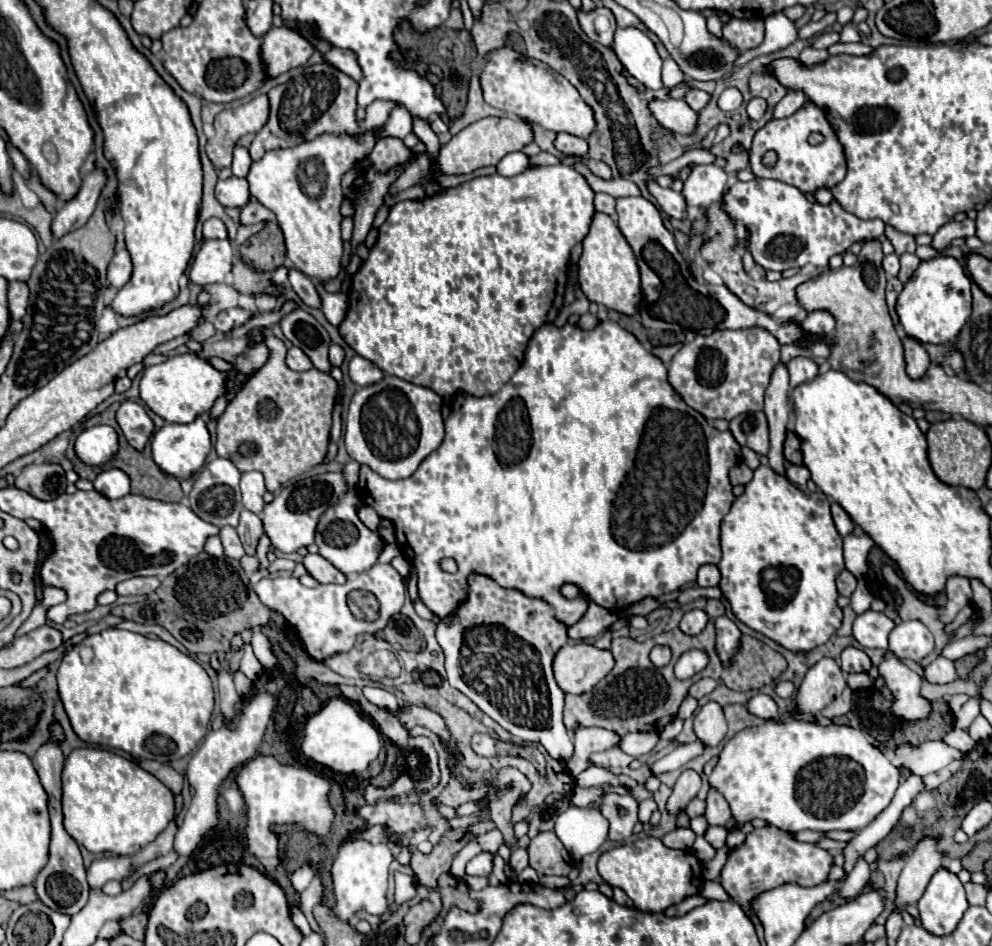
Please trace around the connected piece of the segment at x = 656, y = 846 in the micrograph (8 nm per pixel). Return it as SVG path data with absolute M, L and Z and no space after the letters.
M646 836L630 844L620 844L600 854L600 876L614 888L622 888L642 912L664 912L668 906L694 896L702 884L702 862L690 850L672 850L660 838Z

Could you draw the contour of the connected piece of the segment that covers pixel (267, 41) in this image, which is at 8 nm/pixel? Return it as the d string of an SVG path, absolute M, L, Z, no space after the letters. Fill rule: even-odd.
M286 26L270 28L260 46L260 60L266 68L268 80L302 66L312 54L312 44L296 28Z

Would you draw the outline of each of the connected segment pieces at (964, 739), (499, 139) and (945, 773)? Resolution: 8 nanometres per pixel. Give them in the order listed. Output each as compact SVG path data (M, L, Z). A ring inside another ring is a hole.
M953 728L943 740L949 746L958 748L964 754L970 752L976 745L976 742L970 738L967 730L957 728Z
M484 118L484 120L470 124L468 128L458 132L456 136L452 136L450 142L440 148L440 152L436 156L434 172L444 174L444 176L456 176L456 174L470 174L470 172L484 168L484 166L496 166L500 162L500 158L504 158L510 152L522 150L528 142L532 142L532 130L526 120Z
M952 762L950 766L946 766L944 770L940 770L940 772L934 772L934 774L928 774L928 776L924 776L922 778L922 782L924 782L924 790L926 792L930 792L930 790L934 790L934 788L938 788L942 782L946 782L956 770L960 768L960 762Z

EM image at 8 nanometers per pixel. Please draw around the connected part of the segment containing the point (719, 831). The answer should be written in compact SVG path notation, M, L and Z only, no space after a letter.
M710 826L704 834L704 838L718 850L718 848L724 848L726 846L726 836L728 836L728 830L722 828L722 826Z

